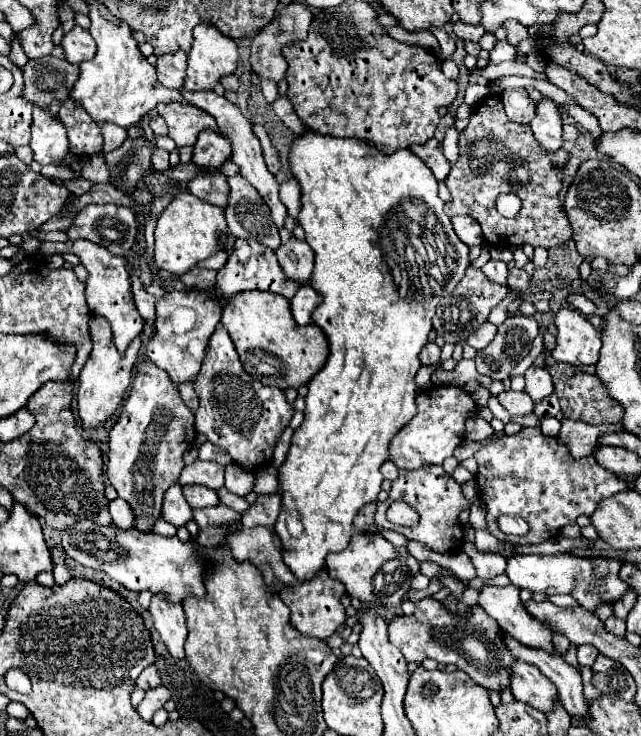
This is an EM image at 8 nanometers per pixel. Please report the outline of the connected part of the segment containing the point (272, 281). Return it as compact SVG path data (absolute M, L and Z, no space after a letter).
M237 238L229 250L229 258L227 258L225 266L221 270L217 270L217 286L215 286L217 292L225 294L225 296L233 296L243 290L263 290L265 282L269 282L269 292L281 294L287 300L291 300L295 296L295 292L299 290L299 286L293 284L293 280L289 280L285 276L285 272L281 272L281 266L277 264L275 250L259 244L257 240Z

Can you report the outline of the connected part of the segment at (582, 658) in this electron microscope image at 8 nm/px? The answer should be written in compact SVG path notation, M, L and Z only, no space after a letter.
M577 646L577 660L579 660L579 666L591 666L597 658L599 650L593 648L593 646Z

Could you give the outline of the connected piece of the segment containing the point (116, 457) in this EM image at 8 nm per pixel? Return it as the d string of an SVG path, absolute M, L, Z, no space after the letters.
M149 358L137 364L135 380L129 396L121 406L117 422L109 430L109 464L107 476L117 494L129 502L137 516L135 528L147 532L161 516L161 504L165 490L177 482L183 470L183 452L195 444L195 418L193 412L179 398L177 388L169 380L169 374Z

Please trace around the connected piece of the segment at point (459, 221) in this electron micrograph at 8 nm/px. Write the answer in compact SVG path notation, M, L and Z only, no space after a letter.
M453 216L451 222L453 222L455 234L459 236L461 242L465 242L467 246L479 246L479 244L483 244L481 226L471 216Z

